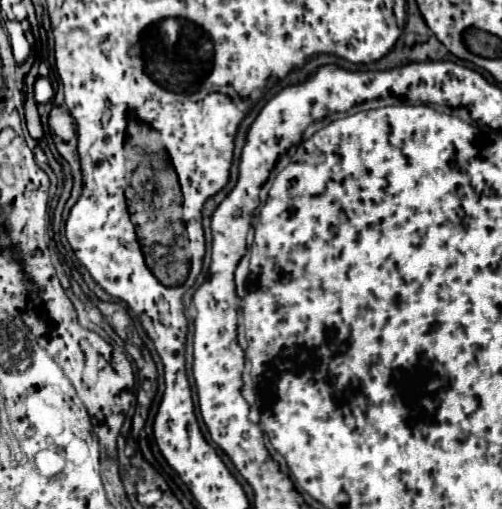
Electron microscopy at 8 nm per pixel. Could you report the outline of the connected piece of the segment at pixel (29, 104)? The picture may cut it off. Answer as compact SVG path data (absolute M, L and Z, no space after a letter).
M36 76L25 79L24 87L24 118L26 121L26 128L30 132L30 136L34 140L40 140L44 136L44 130L42 130L42 122L40 122L40 116L38 116L38 108L36 108L36 100L34 100L34 83Z

